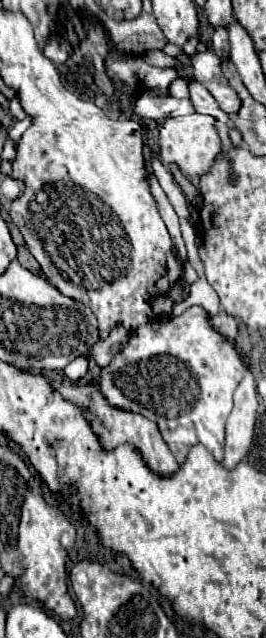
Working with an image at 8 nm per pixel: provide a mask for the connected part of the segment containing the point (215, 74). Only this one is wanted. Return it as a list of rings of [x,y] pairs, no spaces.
[[[211,50],[195,54],[193,70],[195,70],[195,80],[211,92],[211,96],[219,102],[223,112],[227,112],[227,114],[239,112],[241,100],[239,100],[237,92],[231,88],[231,84],[227,82],[227,78],[223,76],[221,62]]]

